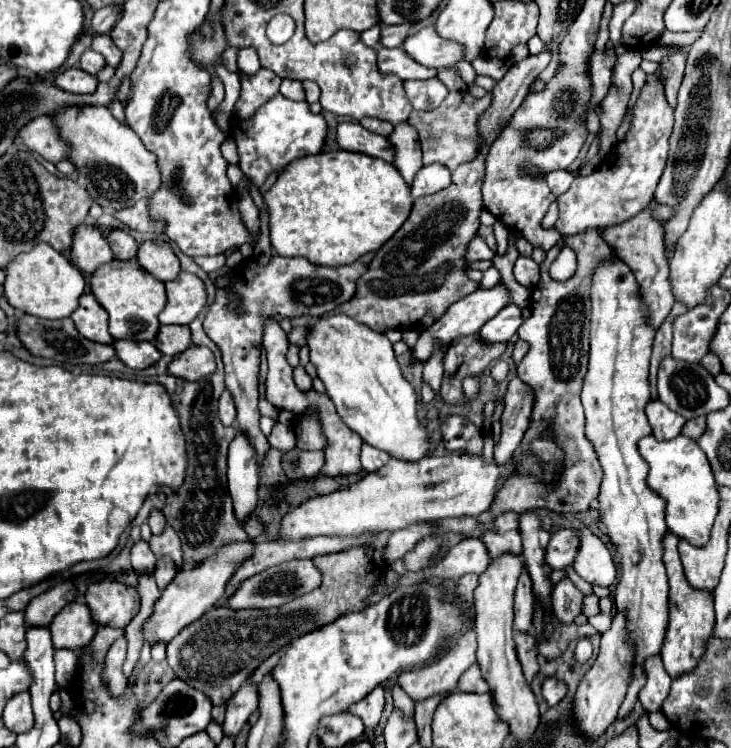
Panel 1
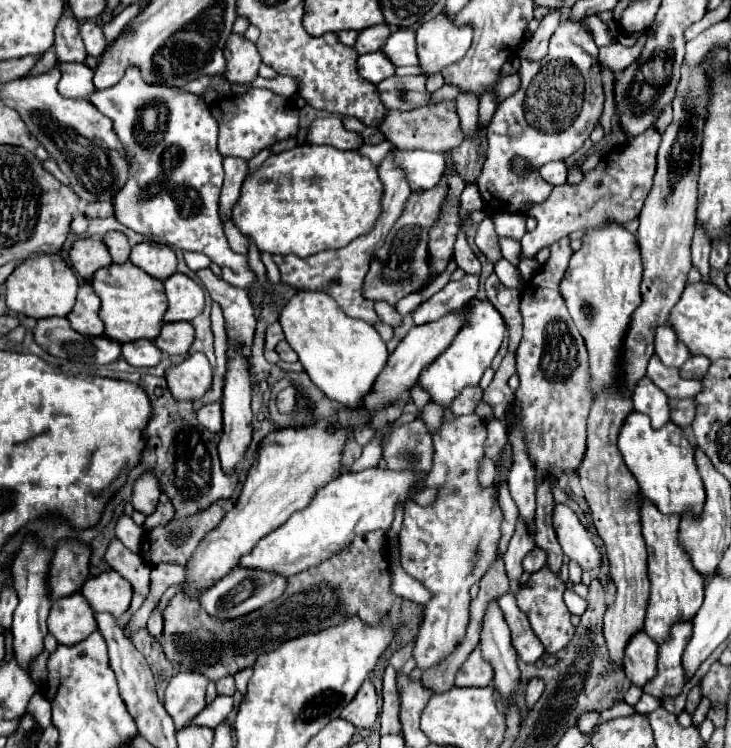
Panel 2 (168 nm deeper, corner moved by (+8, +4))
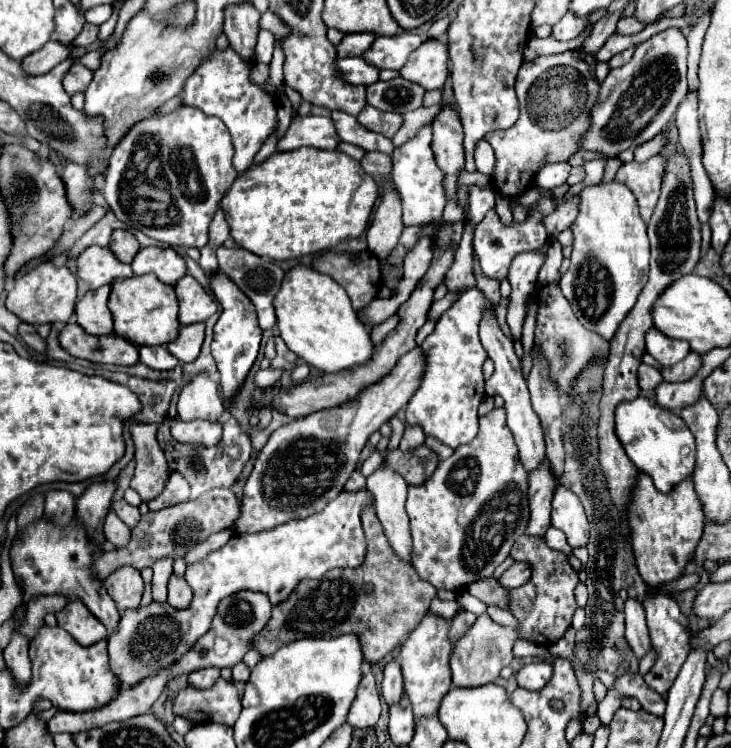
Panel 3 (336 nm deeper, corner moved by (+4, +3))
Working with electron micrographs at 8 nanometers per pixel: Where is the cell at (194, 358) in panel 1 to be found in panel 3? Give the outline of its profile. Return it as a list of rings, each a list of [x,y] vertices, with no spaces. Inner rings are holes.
[[[206,371],[198,373],[180,391],[178,415],[184,421],[192,421],[192,419],[218,421],[222,411],[224,411],[224,405],[220,397],[220,385],[212,381],[212,377]]]

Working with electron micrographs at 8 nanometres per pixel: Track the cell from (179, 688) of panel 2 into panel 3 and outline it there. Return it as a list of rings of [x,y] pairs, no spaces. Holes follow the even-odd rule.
[[[216,667],[198,669],[188,675],[188,685],[194,689],[208,689],[210,685],[214,685],[218,681],[218,677],[220,677],[220,669],[216,669]]]

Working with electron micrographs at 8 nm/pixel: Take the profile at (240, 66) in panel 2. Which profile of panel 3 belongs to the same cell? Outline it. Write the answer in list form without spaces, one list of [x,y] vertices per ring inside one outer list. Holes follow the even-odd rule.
[[[250,3],[234,5],[232,9],[228,9],[224,19],[224,35],[228,37],[228,43],[248,63],[256,59],[258,21],[260,13]]]

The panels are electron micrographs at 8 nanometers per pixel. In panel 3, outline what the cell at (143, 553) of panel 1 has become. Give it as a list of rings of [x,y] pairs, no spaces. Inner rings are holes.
[[[126,501],[114,503],[114,505],[112,505],[112,511],[114,511],[130,529],[134,529],[134,527],[138,525],[138,521],[140,521],[140,511],[138,511],[138,507],[128,505]]]

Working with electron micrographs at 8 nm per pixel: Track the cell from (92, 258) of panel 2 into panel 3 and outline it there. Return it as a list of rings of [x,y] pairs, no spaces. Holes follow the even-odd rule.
[[[92,245],[84,249],[78,259],[78,277],[88,283],[90,289],[110,285],[116,277],[132,277],[132,267],[126,263],[120,263],[116,255],[110,251],[110,247]]]

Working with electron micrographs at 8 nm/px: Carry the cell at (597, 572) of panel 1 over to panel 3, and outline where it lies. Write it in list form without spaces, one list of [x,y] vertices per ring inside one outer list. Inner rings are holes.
[[[558,487],[552,499],[552,525],[564,531],[572,549],[586,547],[590,539],[590,527],[580,499],[566,487]]]

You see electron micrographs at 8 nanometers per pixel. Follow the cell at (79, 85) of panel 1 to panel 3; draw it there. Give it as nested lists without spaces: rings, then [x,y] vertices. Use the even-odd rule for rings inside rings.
[[[76,63],[76,65],[72,65],[72,67],[68,69],[68,73],[64,75],[62,85],[64,85],[64,89],[66,89],[68,95],[76,95],[76,93],[86,91],[86,87],[88,87],[90,81],[92,81],[92,75],[94,75],[94,73],[92,73],[88,67],[84,67],[82,63]]]

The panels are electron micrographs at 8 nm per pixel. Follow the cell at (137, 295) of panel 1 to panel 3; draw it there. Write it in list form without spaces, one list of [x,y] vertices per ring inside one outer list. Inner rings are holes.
[[[134,275],[128,279],[114,279],[110,289],[108,307],[114,319],[114,333],[118,337],[140,347],[152,341],[156,341],[156,345],[166,345],[178,335],[178,301],[172,285],[162,283],[154,275]]]

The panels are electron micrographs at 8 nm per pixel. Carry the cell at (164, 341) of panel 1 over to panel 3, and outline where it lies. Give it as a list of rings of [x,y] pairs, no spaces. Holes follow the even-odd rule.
[[[204,323],[188,325],[182,327],[178,337],[166,345],[166,349],[180,361],[180,363],[190,363],[198,357],[200,347],[204,341]]]

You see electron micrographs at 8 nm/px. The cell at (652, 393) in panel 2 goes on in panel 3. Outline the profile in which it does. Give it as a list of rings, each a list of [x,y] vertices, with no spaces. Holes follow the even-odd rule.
[[[640,365],[638,369],[638,385],[640,385],[640,391],[642,391],[642,397],[646,397],[652,405],[656,405],[654,401],[654,393],[656,393],[656,387],[662,383],[662,375],[660,371],[648,367],[648,365]]]

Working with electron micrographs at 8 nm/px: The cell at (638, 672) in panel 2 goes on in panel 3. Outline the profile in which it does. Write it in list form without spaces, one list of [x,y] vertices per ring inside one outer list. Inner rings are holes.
[[[628,599],[624,613],[626,613],[626,641],[632,649],[632,653],[638,659],[642,659],[652,649],[648,625],[646,625],[646,617],[644,617],[644,607],[642,607],[642,603]]]

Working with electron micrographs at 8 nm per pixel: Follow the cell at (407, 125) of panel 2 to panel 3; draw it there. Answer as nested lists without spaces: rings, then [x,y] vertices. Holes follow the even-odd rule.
[[[368,105],[368,107],[364,107],[364,113],[360,113],[358,121],[360,121],[366,129],[370,129],[370,131],[374,131],[374,133],[382,133],[384,137],[392,139],[392,137],[398,133],[398,129],[402,127],[404,117],[402,117],[400,113],[384,113],[384,111],[372,109],[372,107]]]

